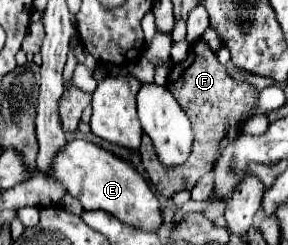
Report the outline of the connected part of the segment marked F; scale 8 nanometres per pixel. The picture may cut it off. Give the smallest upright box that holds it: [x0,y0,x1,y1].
[141,39,257,197]

